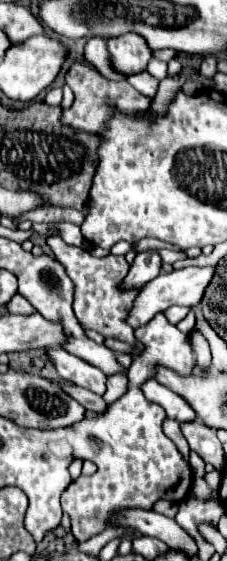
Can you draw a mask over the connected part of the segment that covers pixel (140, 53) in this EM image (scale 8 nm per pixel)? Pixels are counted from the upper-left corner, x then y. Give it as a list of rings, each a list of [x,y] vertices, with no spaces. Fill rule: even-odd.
[[[134,34],[108,40],[108,54],[110,54],[112,70],[124,76],[144,72],[152,58],[152,52],[146,48],[142,36],[134,36]]]

